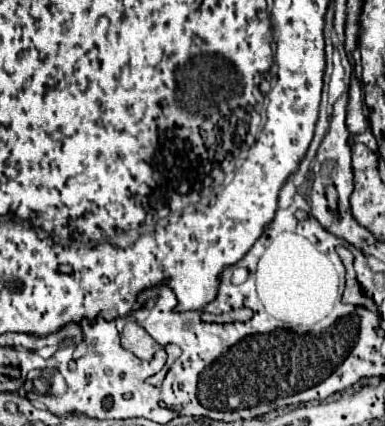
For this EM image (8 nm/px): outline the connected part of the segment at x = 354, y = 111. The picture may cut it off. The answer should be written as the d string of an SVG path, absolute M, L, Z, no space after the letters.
M351 78L349 86L349 106L347 106L347 128L351 134L361 134L367 130L367 120L363 116L363 98L361 98L361 82Z

